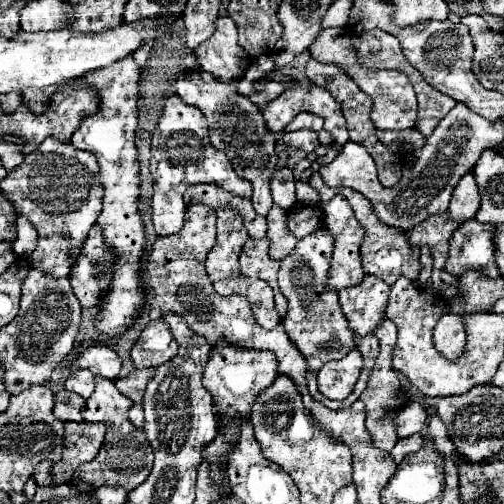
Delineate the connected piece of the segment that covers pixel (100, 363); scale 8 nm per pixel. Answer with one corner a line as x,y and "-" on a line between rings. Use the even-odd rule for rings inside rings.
91,346
73,362
71,368
89,368
93,374
101,374
109,380
115,380
121,372
121,358
109,346

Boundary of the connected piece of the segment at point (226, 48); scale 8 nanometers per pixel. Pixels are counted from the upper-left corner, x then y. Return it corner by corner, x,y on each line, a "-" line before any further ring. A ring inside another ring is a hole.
229,16
217,18
213,38
197,48
197,56
201,70
207,70
225,84
239,80
249,60
249,54
237,44
237,26

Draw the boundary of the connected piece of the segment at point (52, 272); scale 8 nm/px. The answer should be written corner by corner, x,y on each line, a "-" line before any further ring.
39,238
37,248
29,256
29,264
53,278
69,276
73,262
65,254
65,238

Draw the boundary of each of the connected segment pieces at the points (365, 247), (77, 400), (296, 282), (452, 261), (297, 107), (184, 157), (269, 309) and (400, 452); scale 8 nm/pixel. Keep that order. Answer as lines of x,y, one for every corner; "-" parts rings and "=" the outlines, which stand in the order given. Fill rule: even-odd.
318,171
312,173
309,184
317,190
321,203
328,203
336,194
343,194
349,200
349,204
351,204
351,208
355,212
355,218
365,228
365,240
361,244
361,260
363,260
365,274
373,274
373,276
381,278
387,284
393,284
399,276
405,276
409,280
415,280
417,278
417,274
421,270
421,264
419,264
419,248
409,246
407,244
407,238
405,238
405,234
401,230
391,228
391,226
385,226
383,222
379,222
379,218
373,214
371,204
363,198
363,194
359,194
359,192
355,192
351,188
327,186
=
61,390
55,394
53,414
55,414
55,418
59,418
63,422
67,422
67,420
81,422
83,420
83,416
81,416
83,404
85,404
85,398
81,398
79,394
69,392
69,390
=
325,228
301,238
297,242
297,246
293,248
293,252
289,256
285,256
281,260
281,268
279,268
279,288
283,292
283,296
287,298
289,302
289,308
287,308
287,314
283,318
283,326
289,334
289,338
295,342
295,346
299,348
299,352
309,358
309,368
307,370
307,386
309,386
309,394
323,402
327,408
347,408
351,406
359,396
361,392
365,390
367,386
367,380
371,376
371,370
373,370
373,364
375,364
375,358
379,354
379,346
377,346
377,338
373,338
373,334
367,334
363,338
357,338
357,348
361,350
363,354
363,370
361,370
361,376
357,380
357,386
353,390
353,394
349,394
349,398
345,398
343,402
335,402
335,400
329,400
325,398
319,390
317,390
317,370
319,366
323,366
325,362
329,362
331,358
341,358
341,354
347,354
347,350
351,350
355,346
355,338
353,338
353,332
347,328
347,322
345,322
345,316
341,312
341,306
339,306
339,298
337,298
337,292
335,290
325,290
325,272
329,270
329,262
331,262
331,252
333,252
333,238
329,238
329,232
-
337,338
341,342
341,348
339,350
333,350
329,348
329,340
=
477,220
463,222
449,240
449,258
445,262
447,272
461,276
465,270
483,272
489,278
499,278
493,246
493,224
481,224
=
293,80
293,82
287,82
283,86
285,86
285,90
275,100
271,100
271,102
267,102
267,106
259,108
261,114
263,114
263,120
265,120
267,130
269,132
281,132
299,112
309,112
309,114
321,116
325,120
325,130
329,134
333,134
335,140
333,140
333,144
327,146
327,154
325,156
319,156
317,162
319,164
329,164
337,156
337,152
343,148
343,145
349,141
346,119
341,114
341,106
337,106
337,100
329,94
329,90
325,90
325,88
321,88
321,86
313,84
313,82
297,82
297,80
=
173,94
165,108
159,124
155,126
153,142
151,142
151,176
155,180
153,184
153,198
151,198
151,220
155,226
155,232
159,236
175,234
177,228
181,228
183,222
183,192
189,184
217,184
219,188
241,196
251,198
253,186
239,178
231,166
231,162
209,142
209,130
205,116
197,106
183,104
183,100
=
237,276
233,280
219,280
213,284
213,288
221,294
221,296
231,296
231,294
241,294
249,300
255,320
263,326
263,328
275,328
279,324
279,314
273,302
273,290
267,282
257,280
257,278
243,278
=
413,434
413,436
407,436
407,438
397,440
397,444
393,446
393,450
389,454
391,454
391,458
395,462
401,462
407,454
417,452
421,446
423,446
423,436
421,434

